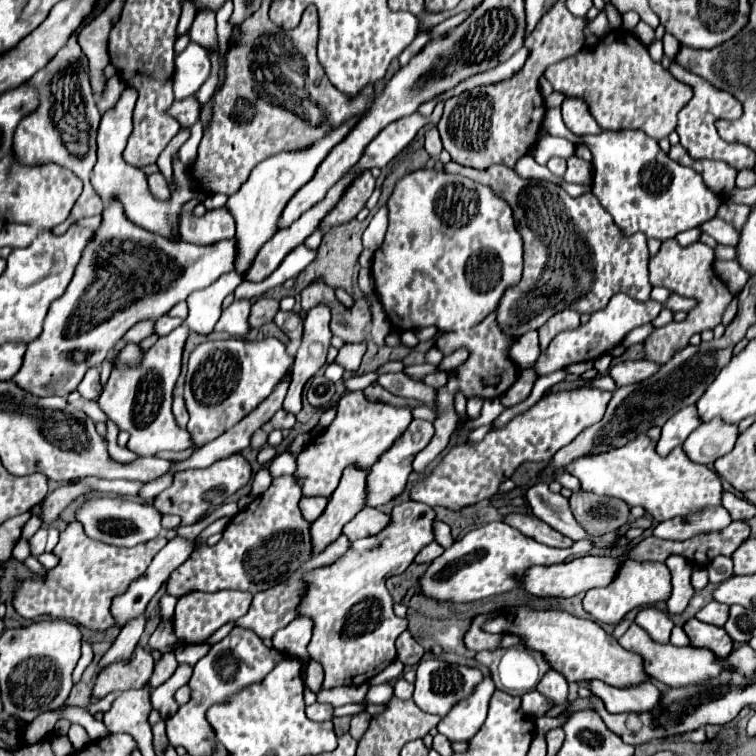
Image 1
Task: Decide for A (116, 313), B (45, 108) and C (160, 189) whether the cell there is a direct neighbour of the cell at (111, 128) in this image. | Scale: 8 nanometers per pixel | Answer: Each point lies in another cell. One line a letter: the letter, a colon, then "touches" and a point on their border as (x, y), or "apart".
A: touches (136, 224)
B: touches (95, 141)
C: touches (156, 196)

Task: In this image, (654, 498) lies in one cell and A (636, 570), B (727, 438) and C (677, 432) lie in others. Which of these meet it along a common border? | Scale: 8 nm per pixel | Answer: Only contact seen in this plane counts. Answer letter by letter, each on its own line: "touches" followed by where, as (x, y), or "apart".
A: apart
B: touches (691, 459)
C: touches (665, 455)

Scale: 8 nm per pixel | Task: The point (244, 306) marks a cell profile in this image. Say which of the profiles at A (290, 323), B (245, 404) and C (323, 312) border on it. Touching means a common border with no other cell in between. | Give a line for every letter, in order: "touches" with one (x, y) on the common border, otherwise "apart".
A: apart
B: touches (237, 337)
C: apart

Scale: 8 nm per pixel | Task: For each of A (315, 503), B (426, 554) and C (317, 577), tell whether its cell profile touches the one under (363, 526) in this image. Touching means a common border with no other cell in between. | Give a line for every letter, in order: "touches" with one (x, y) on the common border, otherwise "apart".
A: apart
B: apart
C: touches (377, 533)

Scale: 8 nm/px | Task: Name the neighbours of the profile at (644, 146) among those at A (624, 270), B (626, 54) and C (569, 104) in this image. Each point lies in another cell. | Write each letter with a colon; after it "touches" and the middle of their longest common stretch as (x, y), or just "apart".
A: touches (612, 218)
B: touches (632, 129)
C: touches (589, 134)

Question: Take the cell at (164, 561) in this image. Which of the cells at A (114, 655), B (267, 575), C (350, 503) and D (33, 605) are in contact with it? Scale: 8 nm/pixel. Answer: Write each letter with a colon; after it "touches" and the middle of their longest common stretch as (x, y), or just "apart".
A: touches (130, 620)
B: touches (181, 563)
C: apart
D: touches (130, 584)

